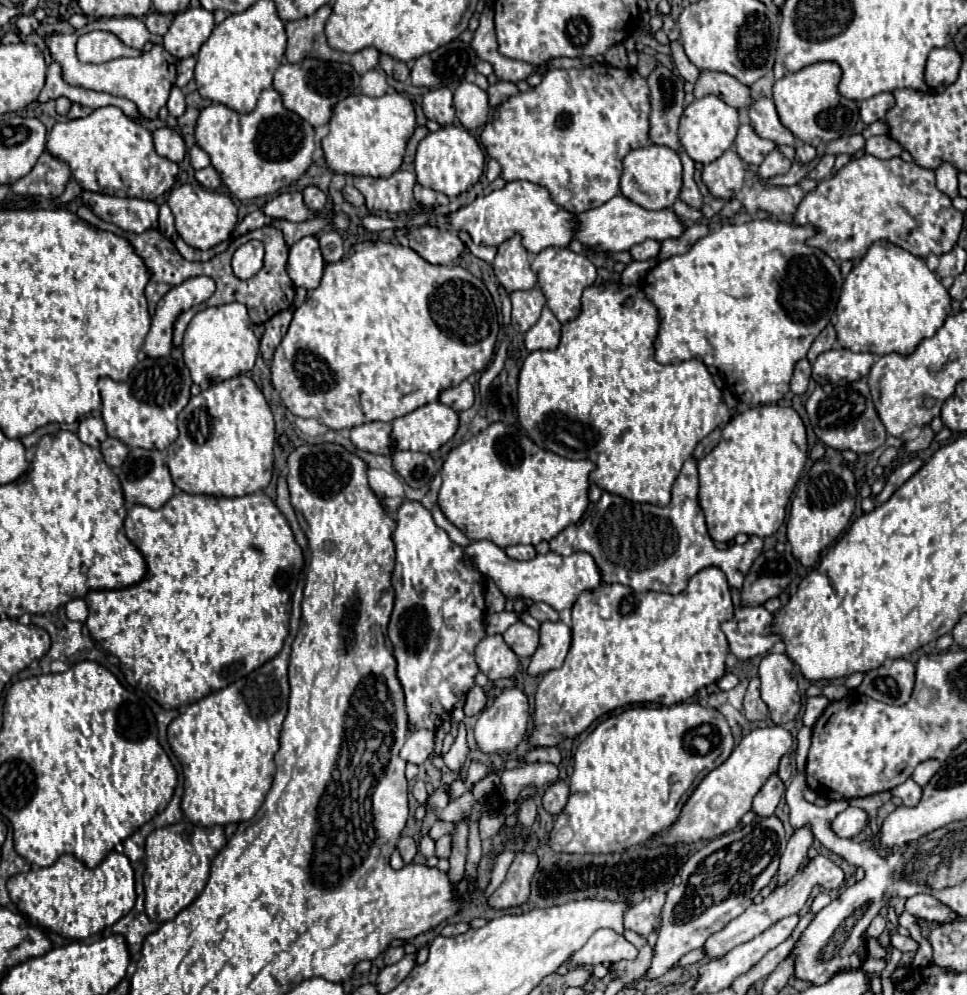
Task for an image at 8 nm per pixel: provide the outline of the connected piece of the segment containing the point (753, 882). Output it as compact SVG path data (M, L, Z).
M775 815L759 817L751 825L711 839L703 849L689 857L681 869L681 885L667 891L661 933L643 979L659 979L677 965L685 953L703 947L713 933L739 917L753 903L753 897L771 883L771 877L775 877L785 843L787 837L781 821Z

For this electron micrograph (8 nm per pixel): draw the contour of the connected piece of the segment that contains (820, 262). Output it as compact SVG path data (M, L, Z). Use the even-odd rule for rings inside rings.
M771 219L725 225L699 239L687 253L659 261L643 283L645 297L659 313L655 359L659 363L699 359L715 365L741 401L751 405L781 401L789 393L795 363L807 355L813 339L829 323L841 291L839 265L805 243L815 231L811 225L795 227Z

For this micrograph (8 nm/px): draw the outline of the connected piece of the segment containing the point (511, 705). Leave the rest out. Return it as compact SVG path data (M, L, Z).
M517 687L503 689L497 699L481 711L477 725L475 725L475 741L481 753L485 755L509 755L517 749L517 745L523 741L527 733L527 721L529 721L529 703L523 691Z

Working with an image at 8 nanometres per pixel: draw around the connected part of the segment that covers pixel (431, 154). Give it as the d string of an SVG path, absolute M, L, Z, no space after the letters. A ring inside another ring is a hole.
M445 125L435 133L429 133L425 139L419 141L417 145L417 155L415 155L415 175L417 183L441 191L447 197L461 195L469 191L481 177L485 169L485 155L473 135L469 135L467 129L455 127L455 125Z

